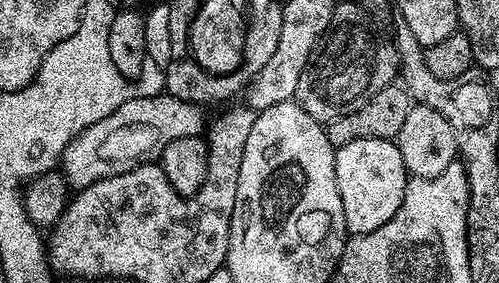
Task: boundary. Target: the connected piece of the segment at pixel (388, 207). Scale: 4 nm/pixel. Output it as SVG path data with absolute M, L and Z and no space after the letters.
M392 139L353 140L338 147L335 151L335 171L348 235L373 232L373 228L381 228L381 224L393 220L397 208L401 208L401 200L405 200L409 175L398 145Z

